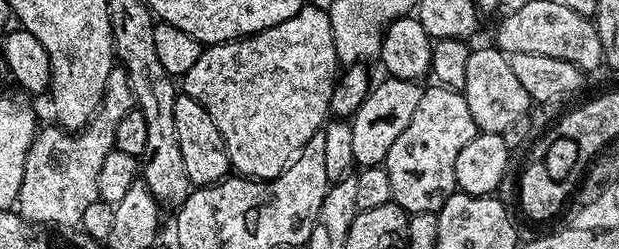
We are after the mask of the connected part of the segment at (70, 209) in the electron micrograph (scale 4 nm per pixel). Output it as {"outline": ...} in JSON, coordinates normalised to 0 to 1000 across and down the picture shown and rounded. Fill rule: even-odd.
{"outline":[[[186,265],[174,297],[168,394],[145,486],[126,530],[108,530],[92,506],[63,510],[55,534],[45,618],[39,635],[39,699],[26,807],[26,847],[37,888],[57,908],[79,908],[87,924],[120,924],[150,819],[160,815],[158,735],[168,635],[184,606],[187,502],[207,442],[220,430],[207,297]]]}

